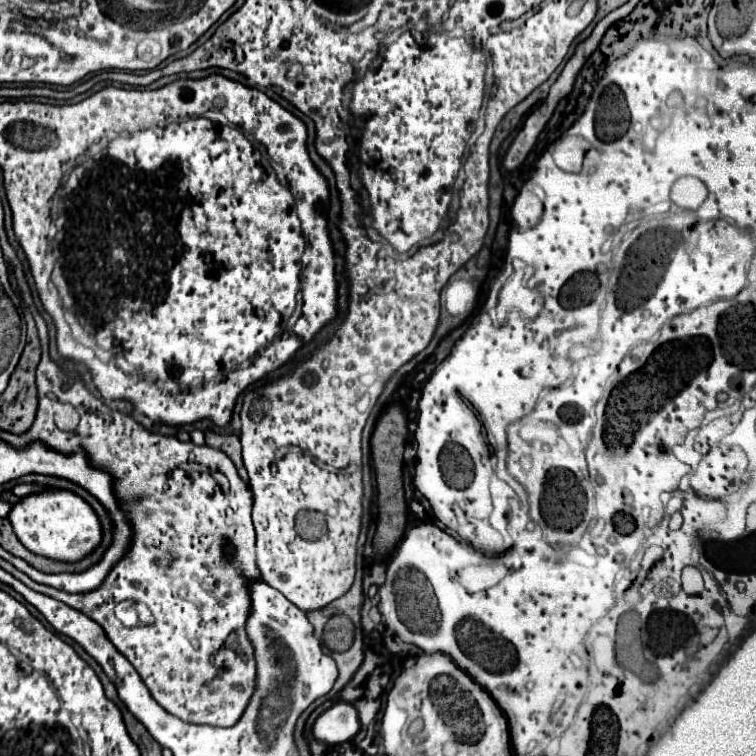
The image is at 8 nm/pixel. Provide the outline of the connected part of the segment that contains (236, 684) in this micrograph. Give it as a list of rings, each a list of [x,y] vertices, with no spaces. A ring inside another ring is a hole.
[[[48,351],[42,353],[36,369],[40,405],[32,429],[22,435],[22,445],[28,447],[30,443],[40,441],[62,455],[84,451],[92,467],[106,471],[114,479],[114,495],[118,495],[118,503],[122,503],[122,511],[132,527],[132,541],[124,557],[94,591],[74,595],[36,581],[30,583],[30,589],[54,597],[98,621],[110,643],[134,665],[152,697],[168,713],[188,723],[232,727],[242,717],[242,711],[246,709],[246,703],[250,703],[250,695],[256,687],[256,657],[246,635],[246,615],[250,615],[250,583],[262,581],[254,553],[254,495],[248,483],[240,479],[234,463],[224,451],[208,445],[198,447],[192,441],[182,443],[176,437],[152,435],[142,427],[122,427],[120,433],[118,417],[128,417],[126,413],[106,407],[84,387],[82,381],[74,383],[70,391],[62,391],[62,381],[64,371],[50,359]],[[58,403],[70,403],[80,413],[80,425],[72,433],[60,431],[54,425]],[[226,547],[232,547],[230,557],[226,557]]]

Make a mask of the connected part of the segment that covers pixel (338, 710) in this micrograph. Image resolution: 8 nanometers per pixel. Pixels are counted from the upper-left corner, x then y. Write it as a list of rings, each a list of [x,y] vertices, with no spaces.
[[[336,703],[328,711],[324,711],[314,727],[312,733],[322,743],[346,743],[360,731],[358,711],[350,703]]]

